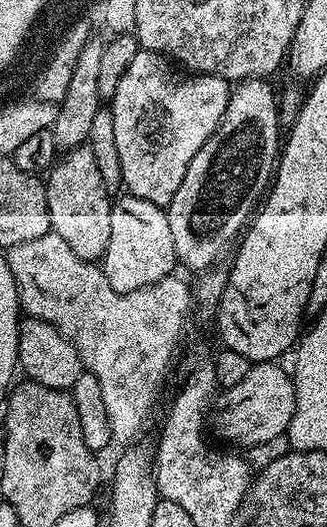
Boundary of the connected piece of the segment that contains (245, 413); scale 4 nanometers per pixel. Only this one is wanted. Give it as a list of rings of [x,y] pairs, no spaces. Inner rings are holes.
[[[256,363],[242,383],[223,390],[210,413],[210,429],[224,441],[252,449],[285,436],[296,406],[296,383],[280,363]]]

